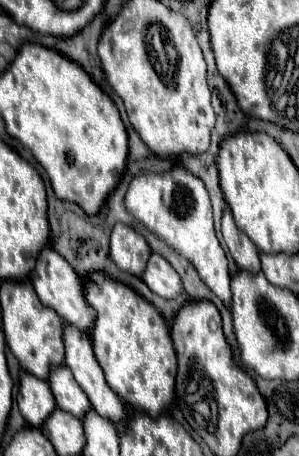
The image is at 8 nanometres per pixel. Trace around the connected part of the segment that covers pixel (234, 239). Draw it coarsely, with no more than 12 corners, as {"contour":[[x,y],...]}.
{"contour":[[224,209],[222,235],[238,269],[260,273],[256,245]]}

